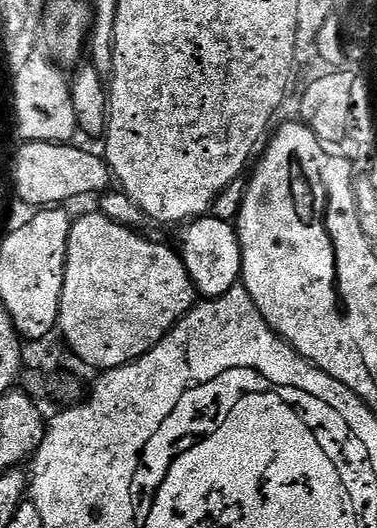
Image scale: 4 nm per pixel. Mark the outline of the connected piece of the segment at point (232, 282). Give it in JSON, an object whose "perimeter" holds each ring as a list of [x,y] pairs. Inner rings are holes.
{"perimeter":[[[202,217],[188,220],[177,235],[176,250],[185,262],[187,273],[198,296],[218,299],[223,293],[238,286],[241,277],[241,250],[237,241],[237,230],[225,219]]]}

